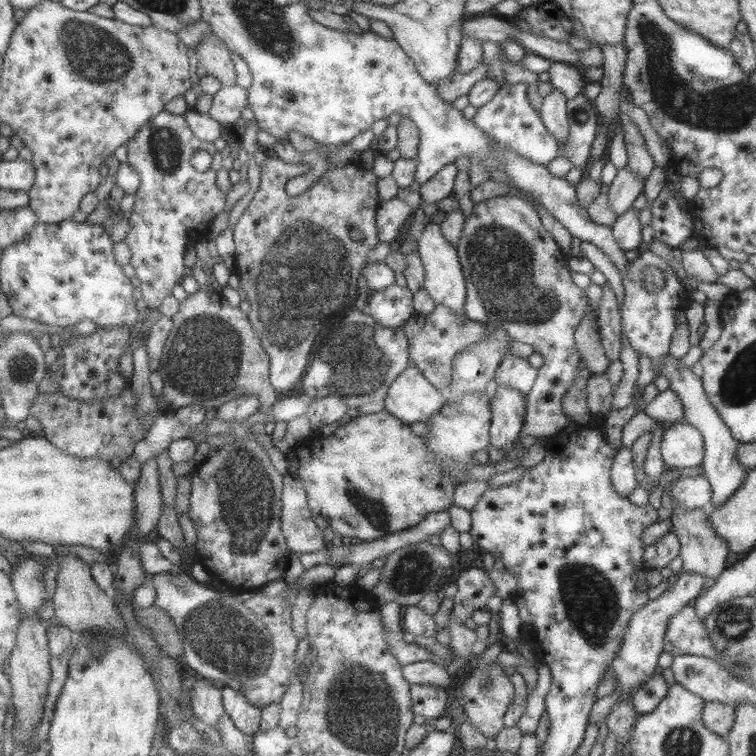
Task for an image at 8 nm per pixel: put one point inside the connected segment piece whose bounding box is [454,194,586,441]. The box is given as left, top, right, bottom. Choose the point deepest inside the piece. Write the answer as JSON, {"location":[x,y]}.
{"location":[517,280]}

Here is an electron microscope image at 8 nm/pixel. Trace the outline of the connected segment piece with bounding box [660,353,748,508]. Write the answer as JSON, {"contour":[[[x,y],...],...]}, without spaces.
{"contour":[[[669,353],[665,354],[660,362],[660,374],[667,377],[669,389],[683,403],[682,421],[696,428],[701,434],[704,451],[700,467],[703,470],[702,476],[709,482],[712,492],[708,508],[717,508],[735,492],[736,488],[739,488],[747,476],[748,468],[736,457],[736,450],[740,443],[732,438],[730,430],[721,420],[719,413],[714,410],[712,404],[709,404],[702,387],[702,380],[691,372],[685,361]]]}

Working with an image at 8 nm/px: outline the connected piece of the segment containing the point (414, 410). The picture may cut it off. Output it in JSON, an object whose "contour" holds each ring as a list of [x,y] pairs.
{"contour":[[[411,360],[406,372],[391,385],[386,405],[387,411],[409,425],[427,422],[444,403],[445,393],[431,386],[426,375]]]}

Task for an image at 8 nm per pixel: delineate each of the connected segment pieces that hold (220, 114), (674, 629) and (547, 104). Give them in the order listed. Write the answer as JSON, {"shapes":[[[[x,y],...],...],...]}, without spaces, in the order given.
{"shapes":[[[[238,84],[223,87],[212,101],[210,115],[221,124],[235,124],[248,107],[249,91]]],[[[692,604],[684,606],[668,620],[663,637],[663,652],[672,654],[673,657],[691,654],[707,658],[725,668],[725,660],[721,660],[713,650],[705,625],[696,615]]],[[[554,87],[542,98],[540,119],[547,132],[555,139],[557,146],[560,146],[568,137],[566,98]]]]}

